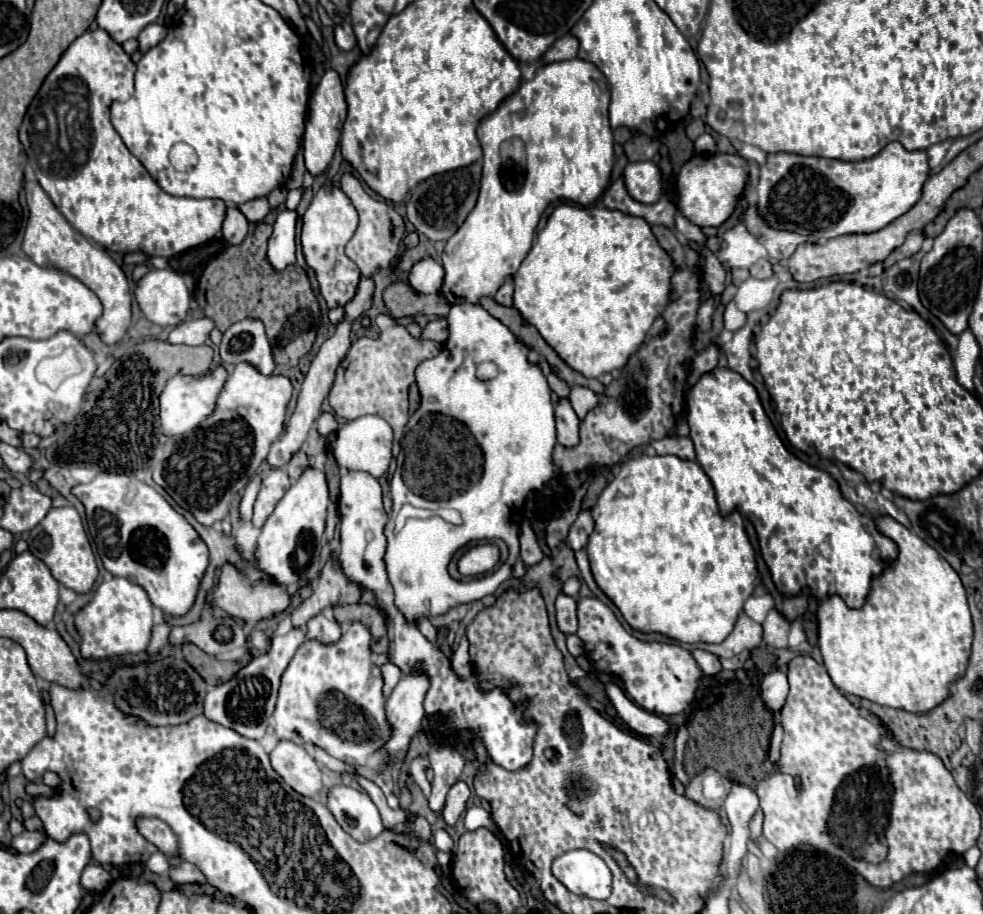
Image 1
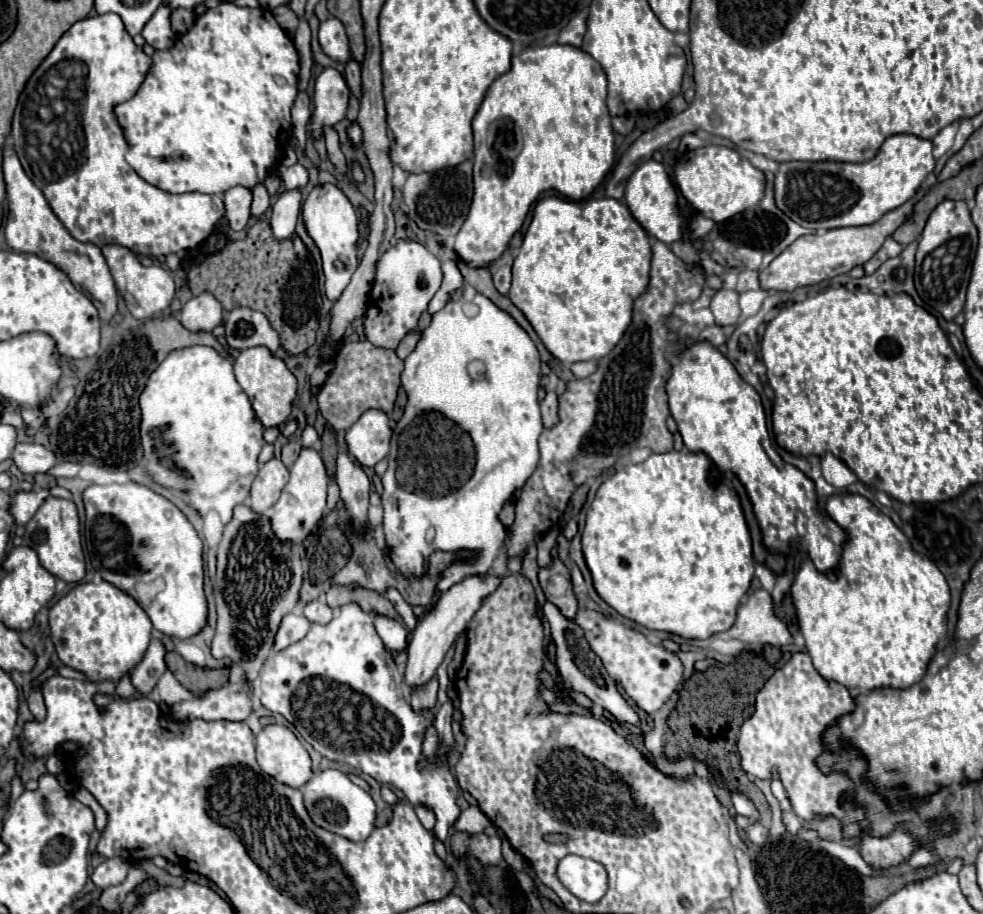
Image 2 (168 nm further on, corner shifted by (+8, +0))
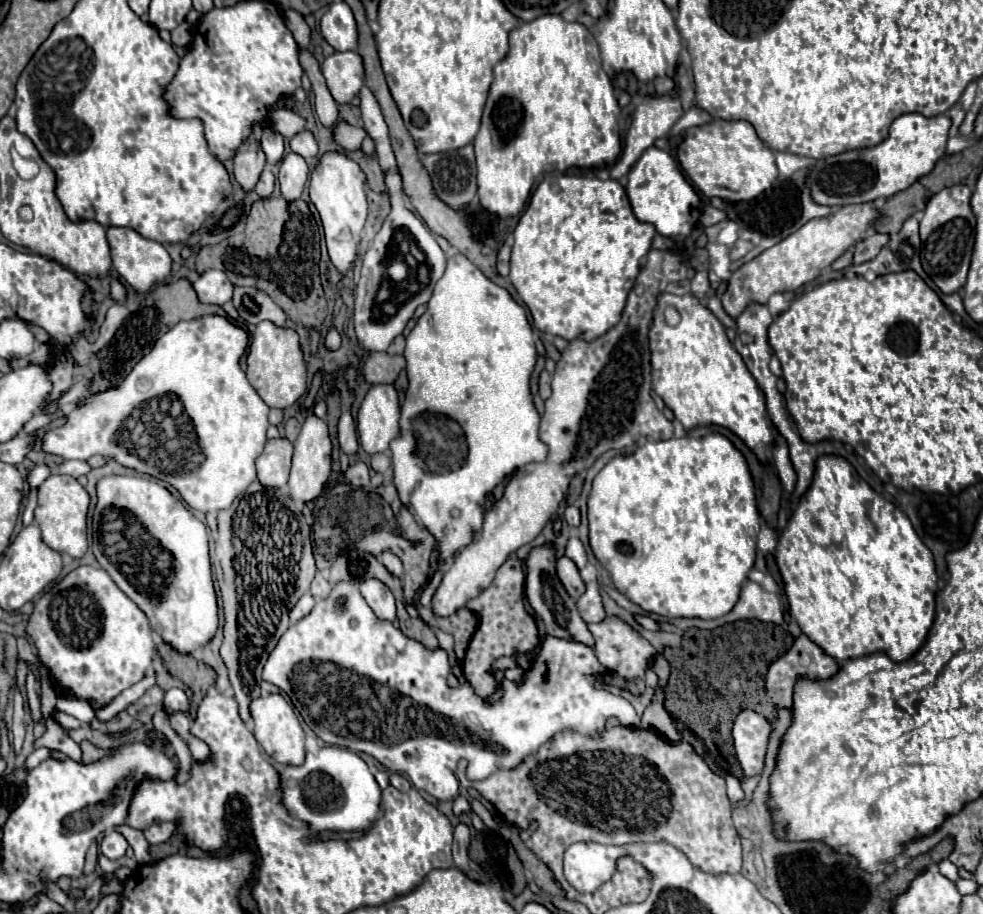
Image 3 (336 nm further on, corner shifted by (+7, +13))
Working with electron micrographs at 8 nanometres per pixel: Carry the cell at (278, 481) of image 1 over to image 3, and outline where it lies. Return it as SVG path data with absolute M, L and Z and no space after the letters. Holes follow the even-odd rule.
M287 438L269 440L265 444L263 454L255 462L259 482L271 488L285 488L291 468L291 456L293 456L293 444Z

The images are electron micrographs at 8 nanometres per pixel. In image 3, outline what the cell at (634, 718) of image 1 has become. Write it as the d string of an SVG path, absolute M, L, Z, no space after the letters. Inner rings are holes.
M539 546L533 548L531 554L527 556L527 580L525 580L525 596L531 604L531 608L541 616L547 634L555 638L567 638L569 642L583 642L587 646L595 646L595 640L591 638L591 632L581 618L575 600L565 592L563 584L559 582L555 574L555 552L551 546Z

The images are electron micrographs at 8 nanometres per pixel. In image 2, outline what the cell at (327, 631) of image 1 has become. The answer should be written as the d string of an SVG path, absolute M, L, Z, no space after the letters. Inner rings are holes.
M314 599L310 603L306 603L304 607L304 615L312 621L312 623L328 623L332 619L332 609L322 603L322 599Z

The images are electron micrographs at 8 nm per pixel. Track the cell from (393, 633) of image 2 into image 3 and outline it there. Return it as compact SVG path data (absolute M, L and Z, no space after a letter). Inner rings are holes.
M375 578L365 580L361 584L361 594L367 600L367 604L373 608L373 612L375 612L375 616L379 620L389 620L389 622L397 620L395 598L393 598L391 590L383 582L379 582Z

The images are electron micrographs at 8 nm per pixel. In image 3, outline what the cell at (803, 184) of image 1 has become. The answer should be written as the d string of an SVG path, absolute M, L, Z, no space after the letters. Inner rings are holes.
M903 114L891 124L889 136L877 146L815 160L815 166L805 176L811 200L819 206L865 204L909 188L917 178L929 174L935 162L945 154L949 126L951 120L947 116L925 118L921 114Z

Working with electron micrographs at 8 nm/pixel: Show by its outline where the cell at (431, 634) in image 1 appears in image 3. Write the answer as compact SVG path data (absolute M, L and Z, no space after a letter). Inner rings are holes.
M383 552L383 554L379 556L379 562L381 562L393 576L397 576L397 578L401 580L401 576L403 576L403 568L401 568L401 560L399 560L395 554L391 554L391 552Z

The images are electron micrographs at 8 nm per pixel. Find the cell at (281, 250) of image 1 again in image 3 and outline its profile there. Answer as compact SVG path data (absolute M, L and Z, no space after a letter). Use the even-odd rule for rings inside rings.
M289 152L283 160L281 160L281 168L279 168L279 186L281 186L281 194L287 202L295 202L301 198L303 194L303 186L307 182L309 170L305 160L299 154Z

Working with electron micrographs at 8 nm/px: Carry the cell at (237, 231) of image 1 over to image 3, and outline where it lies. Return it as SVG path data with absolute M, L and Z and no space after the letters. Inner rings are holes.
M255 126L251 138L237 150L237 154L233 158L233 162L235 162L233 176L245 194L249 194L255 188L255 184L261 176L261 170L265 166L265 154L259 148L261 132L263 132L263 126Z

